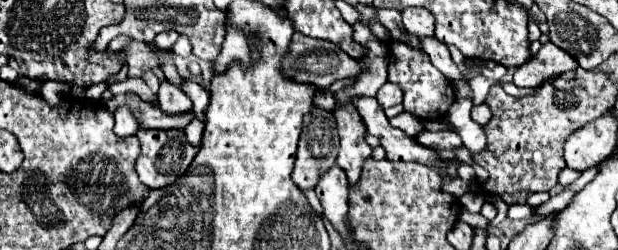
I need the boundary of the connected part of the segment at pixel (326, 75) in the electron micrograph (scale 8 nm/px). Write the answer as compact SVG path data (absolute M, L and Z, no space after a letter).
M294 32L290 54L286 54L286 58L282 60L282 74L286 74L286 78L290 78L290 80L294 78L296 82L314 84L314 86L330 86L336 80L350 78L360 72L362 72L362 64L358 60L350 58L348 54L344 54L338 46L334 46L326 40L302 36L300 32Z

